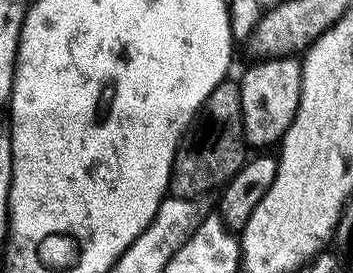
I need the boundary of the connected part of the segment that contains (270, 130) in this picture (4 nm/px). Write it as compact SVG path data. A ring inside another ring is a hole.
M281 58L279 60L260 60L253 68L244 72L244 77L239 77L238 83L242 94L242 114L244 115L244 139L256 150L264 150L267 144L275 145L283 141L286 130L294 122L294 114L300 105L300 77L302 64L296 58Z

